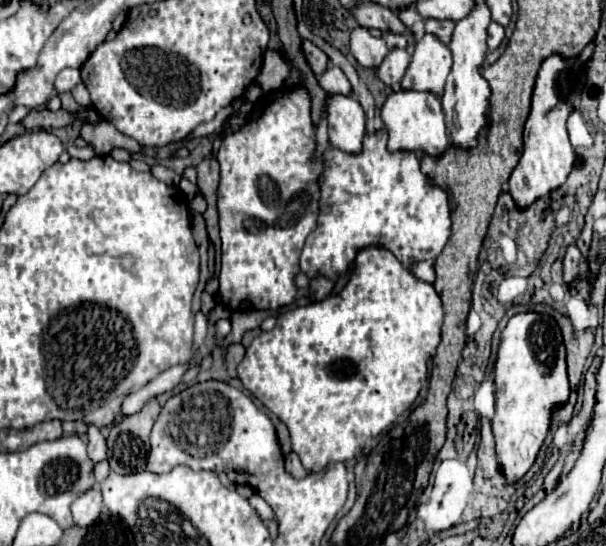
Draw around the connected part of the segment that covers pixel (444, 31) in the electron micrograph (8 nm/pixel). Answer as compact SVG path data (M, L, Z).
M426 20L424 30L426 34L434 34L442 44L450 44L454 22L452 20Z

